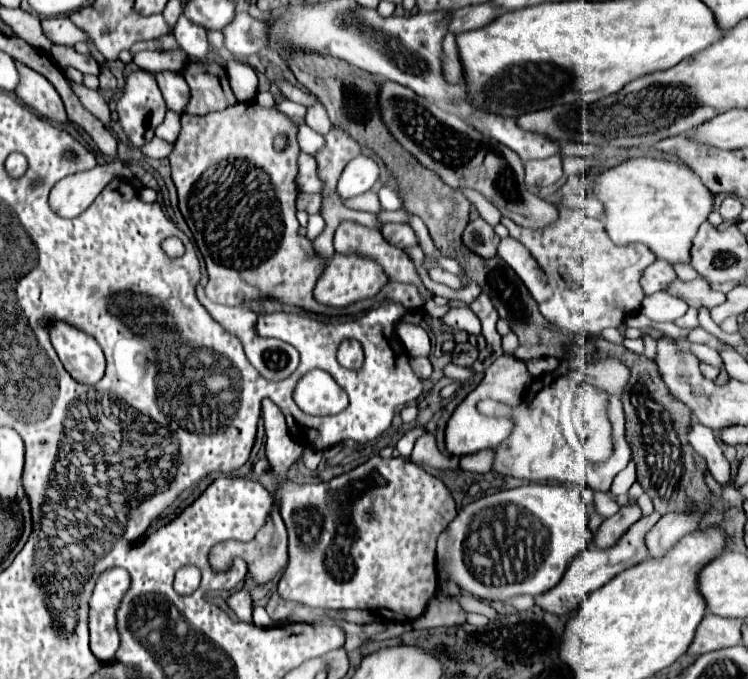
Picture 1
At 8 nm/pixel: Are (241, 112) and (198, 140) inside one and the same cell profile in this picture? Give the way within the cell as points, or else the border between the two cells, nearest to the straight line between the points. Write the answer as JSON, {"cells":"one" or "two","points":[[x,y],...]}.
{"cells":"one","points":[[210,129]]}

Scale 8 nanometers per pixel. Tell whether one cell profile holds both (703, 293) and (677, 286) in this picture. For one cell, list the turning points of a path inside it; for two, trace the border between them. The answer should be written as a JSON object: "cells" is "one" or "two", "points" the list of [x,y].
{"cells":"one","points":[[690,293]]}

